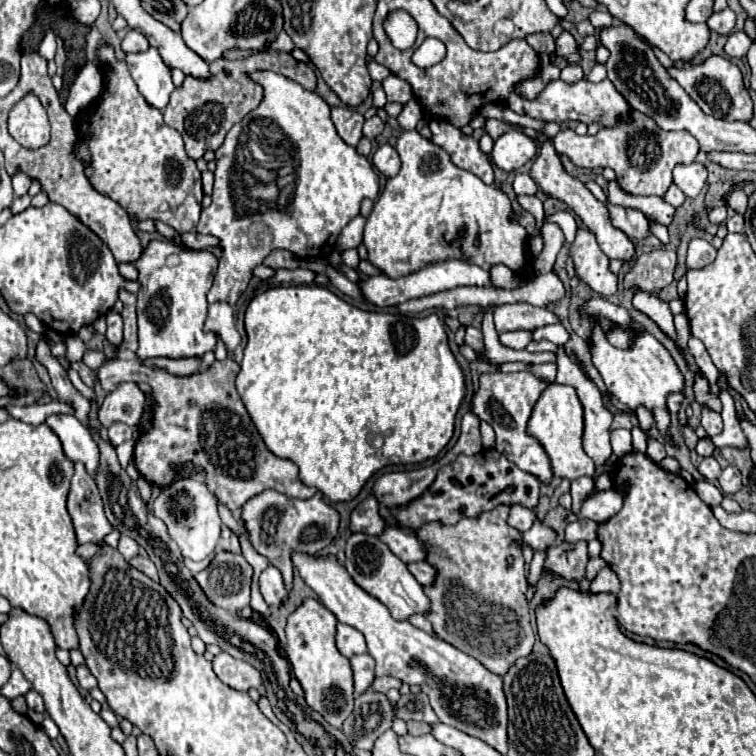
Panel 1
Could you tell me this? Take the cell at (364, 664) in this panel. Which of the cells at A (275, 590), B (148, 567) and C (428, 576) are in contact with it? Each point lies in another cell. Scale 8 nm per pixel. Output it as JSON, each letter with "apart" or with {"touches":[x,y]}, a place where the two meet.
{"A":"apart","B":"apart","C":"apart"}

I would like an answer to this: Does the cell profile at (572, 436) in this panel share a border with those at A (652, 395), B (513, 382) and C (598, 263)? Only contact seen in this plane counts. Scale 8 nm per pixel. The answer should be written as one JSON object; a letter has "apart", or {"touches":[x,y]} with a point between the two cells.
{"A":"apart","B":{"touches":[534,437]},"C":"apart"}

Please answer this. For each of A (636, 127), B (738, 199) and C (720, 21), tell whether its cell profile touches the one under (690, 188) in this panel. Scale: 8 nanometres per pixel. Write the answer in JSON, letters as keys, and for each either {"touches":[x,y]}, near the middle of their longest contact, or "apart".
{"A":{"touches":[675,165]},"B":"apart","C":"apart"}

